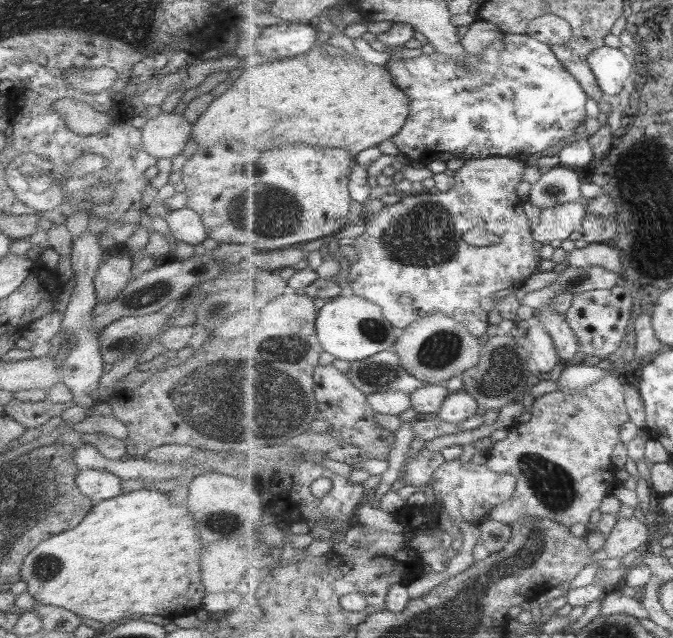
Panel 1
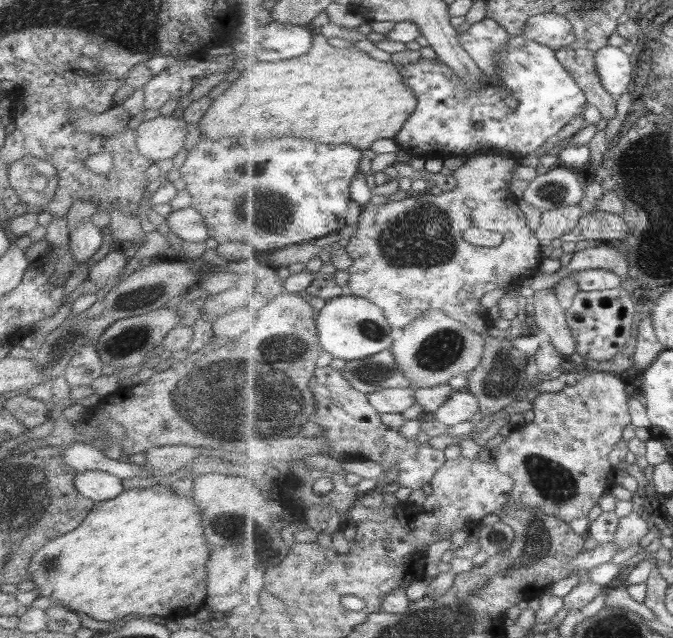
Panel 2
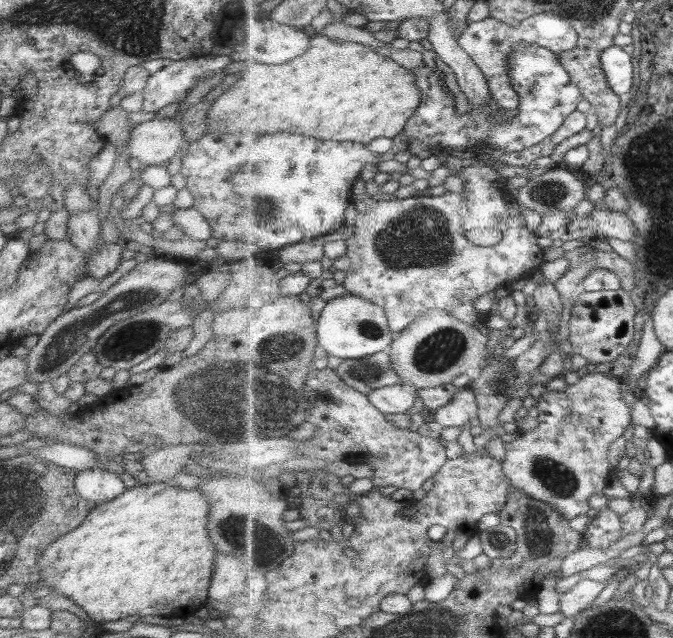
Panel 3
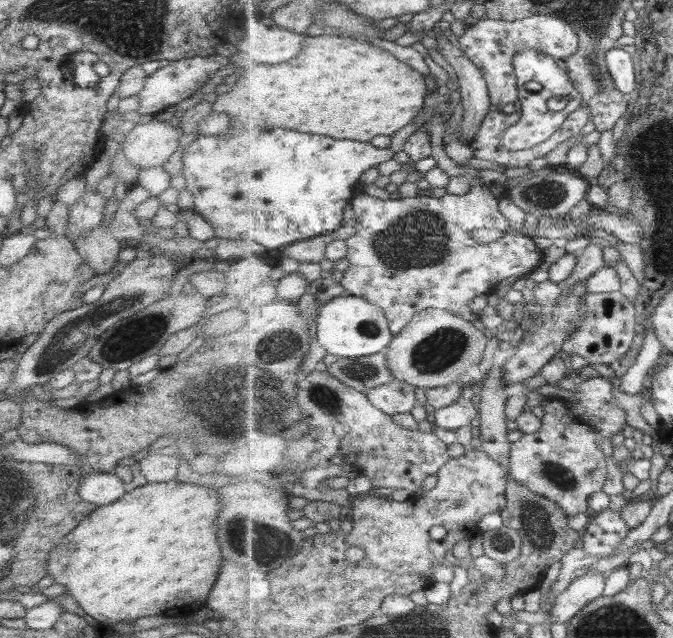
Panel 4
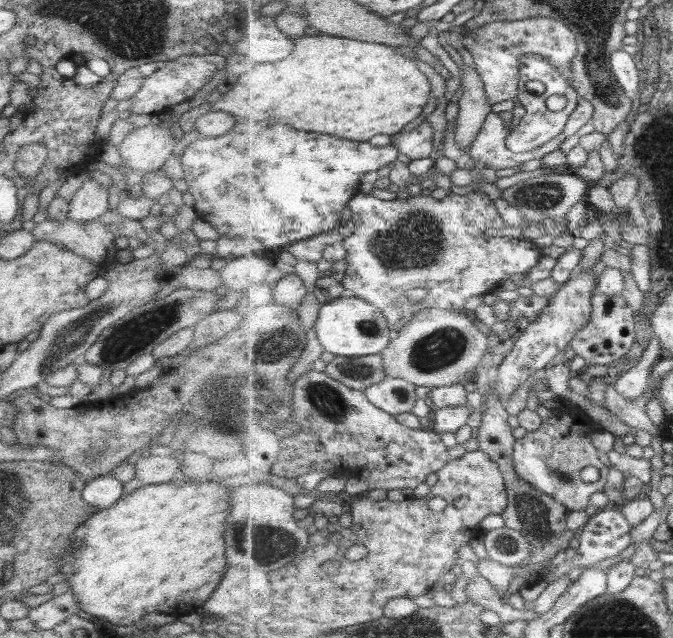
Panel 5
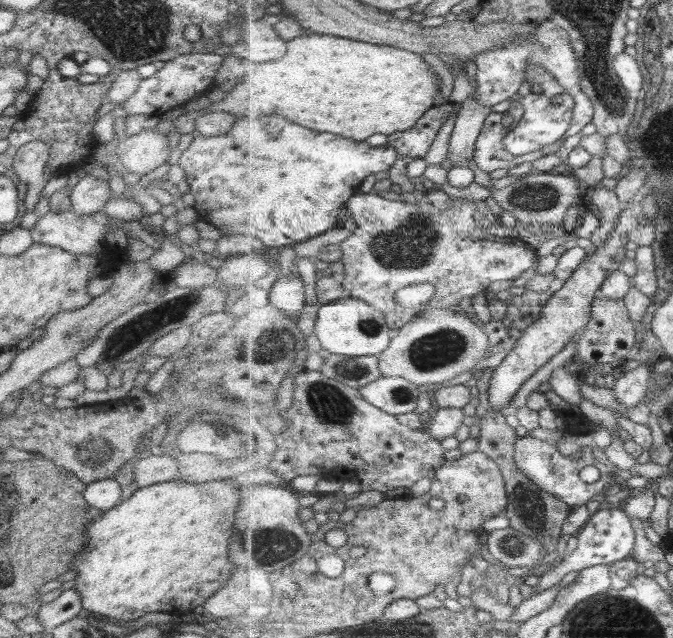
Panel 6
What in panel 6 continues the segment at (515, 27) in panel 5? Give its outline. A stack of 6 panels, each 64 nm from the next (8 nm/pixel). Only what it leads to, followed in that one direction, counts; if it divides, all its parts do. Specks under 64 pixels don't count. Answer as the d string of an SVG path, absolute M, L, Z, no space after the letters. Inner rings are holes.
M551 22L545 23L530 23L528 26L532 28L534 34L529 39L519 39L515 43L508 43L504 48L498 47L494 50L487 50L485 53L477 56L474 61L475 68L477 70L476 81L478 84L476 90L476 100L485 107L492 107L501 102L514 101L516 95L520 92L520 86L524 84L528 78L528 67L538 65L542 67L563 86L563 89L575 100L576 107L574 110L574 120L567 130L567 134L564 134L561 140L551 144L551 146L545 146L537 152L531 152L518 158L513 154L483 154L483 158L473 158L478 168L486 173L493 172L494 170L511 169L519 166L522 162L534 163L548 155L556 154L561 150L561 146L565 144L565 139L570 136L575 136L578 132L581 132L585 126L589 123L593 123L594 114L596 108L593 105L589 96L582 90L581 80L582 75L580 66L577 63L576 52L573 51L572 43L570 42L569 34L558 25Z

